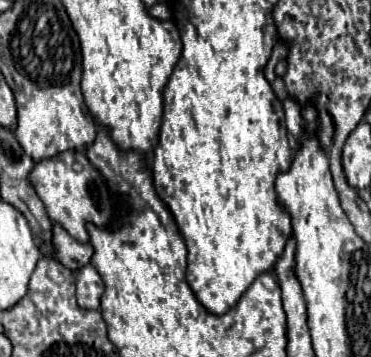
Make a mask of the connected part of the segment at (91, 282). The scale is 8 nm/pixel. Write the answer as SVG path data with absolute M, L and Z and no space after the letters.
M85 265L75 271L75 287L77 287L77 303L83 309L99 309L101 295L105 285L95 271L93 265Z

